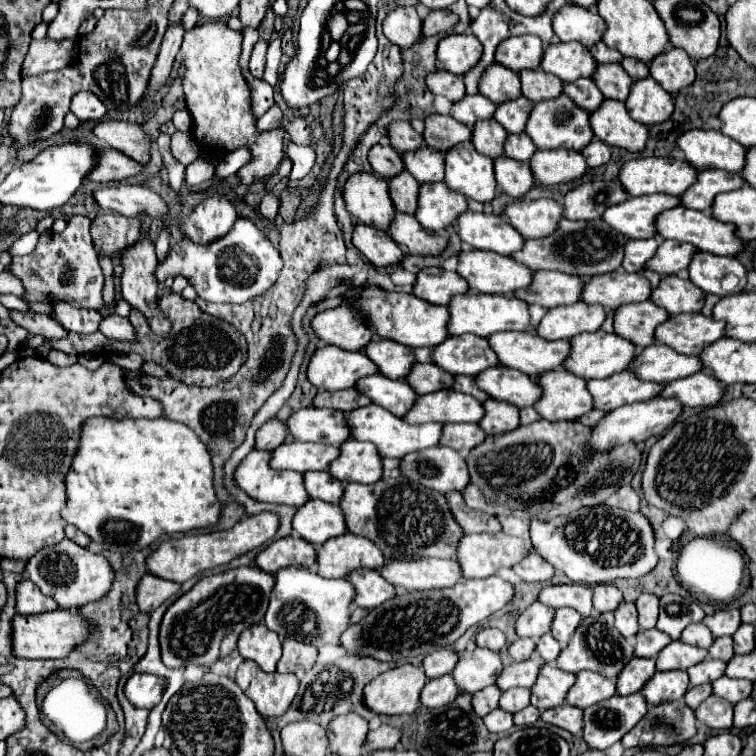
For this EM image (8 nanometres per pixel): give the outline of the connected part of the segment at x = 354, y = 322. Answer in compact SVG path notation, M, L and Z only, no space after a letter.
M345 304L319 312L311 320L311 328L319 340L339 346L341 350L363 350L363 346L375 338L367 324L359 320L357 310Z

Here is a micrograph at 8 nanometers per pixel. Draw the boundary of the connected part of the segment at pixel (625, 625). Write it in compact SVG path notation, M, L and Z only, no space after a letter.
M623 601L619 604L619 608L615 610L615 628L625 636L625 638L633 638L639 632L639 624L637 624L637 610L633 602Z

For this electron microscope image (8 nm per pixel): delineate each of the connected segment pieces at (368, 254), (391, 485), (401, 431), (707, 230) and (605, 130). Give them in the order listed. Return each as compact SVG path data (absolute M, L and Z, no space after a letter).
M361 222L353 226L353 246L373 266L395 266L403 258L403 250L387 236L387 232Z
M399 476L381 480L375 484L347 484L341 498L341 512L345 516L347 530L369 538L385 558L417 560L417 558L455 558L455 544L463 536L455 524L443 494L411 484L411 480Z
M369 404L363 408L355 408L345 416L345 422L351 430L351 438L355 440L367 440L373 442L379 450L381 456L391 456L391 458L403 458L407 452L417 452L429 446L435 446L441 436L441 424L407 424L399 416L393 416L385 408L379 408L377 404Z
M675 206L675 208L665 210L657 216L655 228L657 228L657 234L661 238L669 238L669 240L677 240L677 242L689 242L697 250L707 250L711 254L735 256L737 252L743 250L743 242L733 234L733 226L717 222L715 218L711 218L709 212L699 212L699 210L689 210L685 206Z
M603 100L601 106L591 112L591 128L599 140L609 146L627 148L631 152L641 152L647 142L647 126L635 122L625 102L619 100Z

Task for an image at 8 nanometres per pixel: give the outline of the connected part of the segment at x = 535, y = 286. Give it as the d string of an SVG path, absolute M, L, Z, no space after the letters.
M539 270L533 274L533 280L527 288L515 290L515 298L527 304L539 304L543 308L555 308L565 304L575 304L579 300L579 292L583 290L583 278Z

